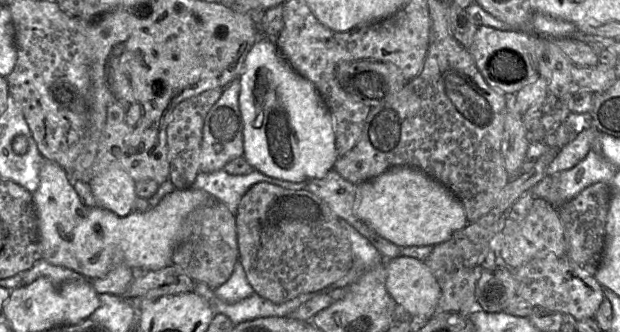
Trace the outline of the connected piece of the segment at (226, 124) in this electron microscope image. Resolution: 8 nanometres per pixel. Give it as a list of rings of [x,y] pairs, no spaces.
[[[233,80],[206,115],[200,156],[200,172],[223,170],[232,159],[243,157],[243,120],[239,109],[240,81]]]

